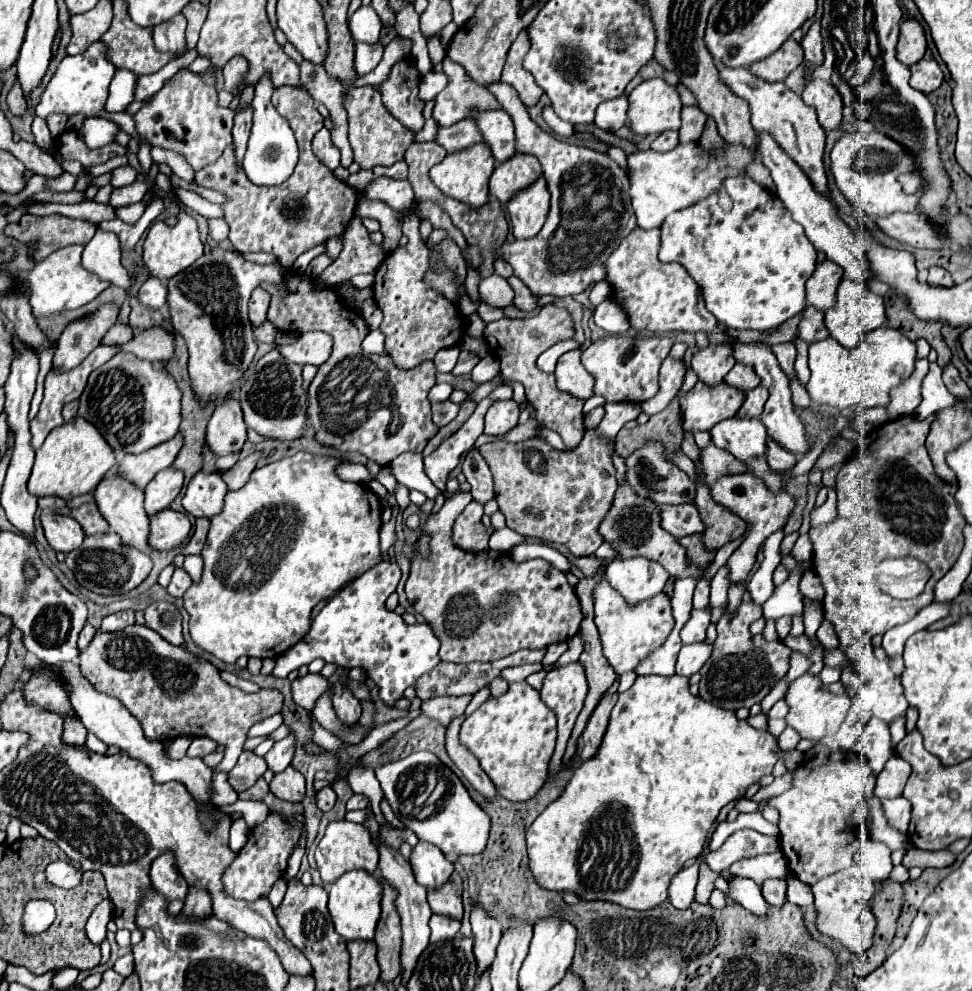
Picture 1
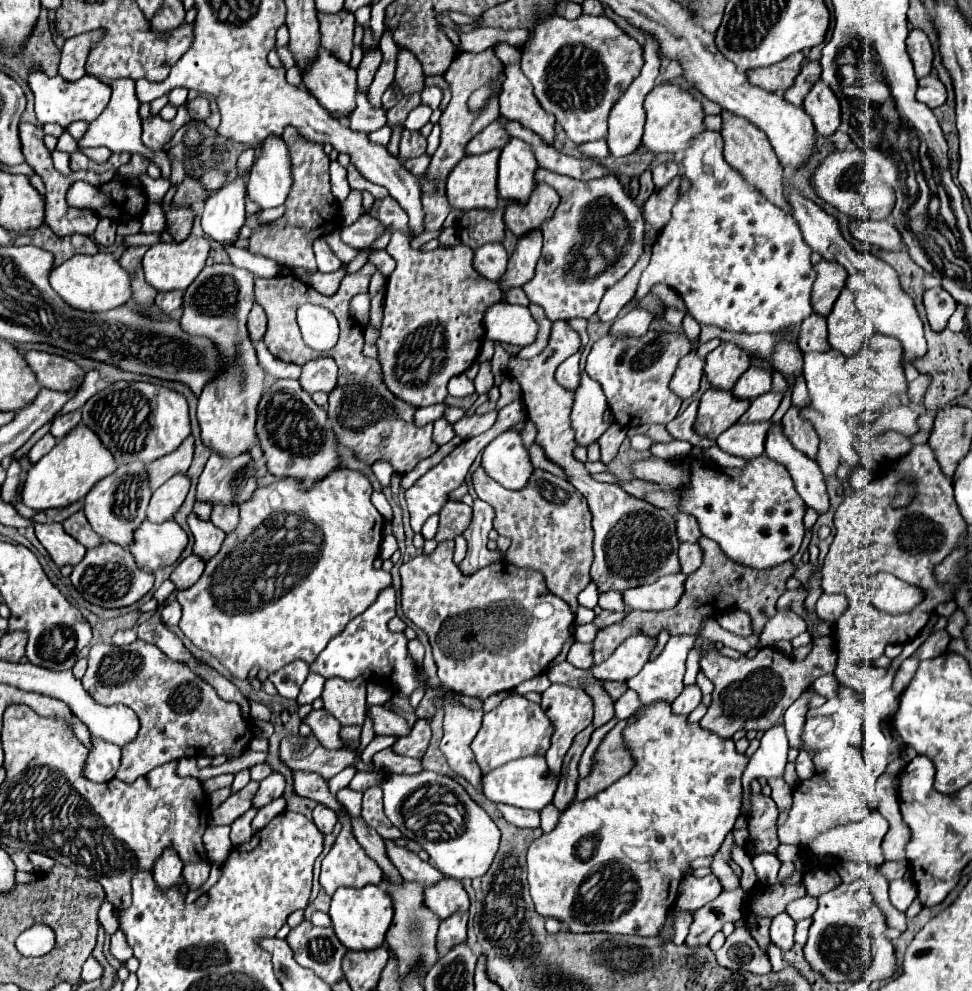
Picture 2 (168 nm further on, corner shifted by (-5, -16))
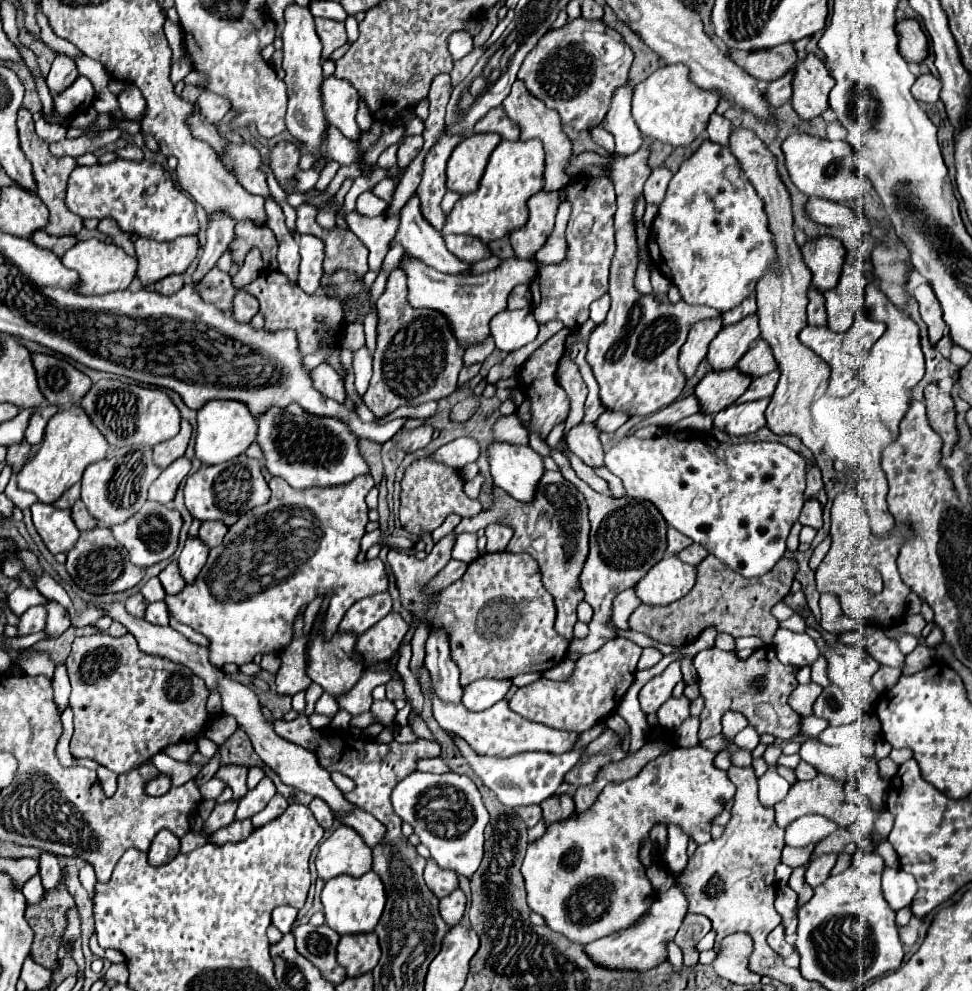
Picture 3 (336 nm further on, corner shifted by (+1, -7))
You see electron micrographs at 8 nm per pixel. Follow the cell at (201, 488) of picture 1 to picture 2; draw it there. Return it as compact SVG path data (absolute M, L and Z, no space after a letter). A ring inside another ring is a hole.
M194 514L188 516L188 524L190 524L190 530L194 534L194 548L192 548L194 554L200 560L208 562L220 550L222 540L224 540L224 532L210 522L198 520Z

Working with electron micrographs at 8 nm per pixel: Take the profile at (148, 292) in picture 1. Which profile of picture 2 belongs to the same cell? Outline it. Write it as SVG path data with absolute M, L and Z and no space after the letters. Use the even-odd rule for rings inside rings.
M158 292L156 296L156 306L164 312L164 314L172 314L176 310L182 308L182 292Z

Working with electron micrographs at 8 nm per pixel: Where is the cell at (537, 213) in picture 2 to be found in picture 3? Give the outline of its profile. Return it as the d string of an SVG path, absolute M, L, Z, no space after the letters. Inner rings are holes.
M538 191L528 199L528 221L526 225L510 233L510 243L516 257L530 259L548 239L554 229L556 211L560 205L560 191Z

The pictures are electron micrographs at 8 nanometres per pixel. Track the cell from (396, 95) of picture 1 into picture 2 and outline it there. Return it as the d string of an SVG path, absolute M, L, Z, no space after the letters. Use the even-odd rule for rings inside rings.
M404 130L402 132L402 140L400 140L400 158L416 158L422 156L426 152L426 138L420 132L410 132Z

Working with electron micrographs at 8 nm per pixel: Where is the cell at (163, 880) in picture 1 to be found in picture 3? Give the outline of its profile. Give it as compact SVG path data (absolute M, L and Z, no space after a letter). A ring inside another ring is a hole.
M160 831L148 849L148 863L152 867L160 867L170 863L178 853L180 853L180 839L170 831Z

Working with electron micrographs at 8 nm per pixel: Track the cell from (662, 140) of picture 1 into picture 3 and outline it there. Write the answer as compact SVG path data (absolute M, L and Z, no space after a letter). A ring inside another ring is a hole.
M660 165L660 167L654 167L646 185L644 185L644 199L646 203L656 203L660 205L662 199L664 199L664 193L666 193L666 187L672 179L672 173L666 165Z

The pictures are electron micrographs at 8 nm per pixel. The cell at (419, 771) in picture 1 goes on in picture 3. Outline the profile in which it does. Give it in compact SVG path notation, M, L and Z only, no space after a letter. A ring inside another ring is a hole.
M412 771L390 793L394 813L414 827L422 845L430 849L432 859L442 869L452 869L458 875L470 877L484 855L484 829L488 825L488 811L482 803L476 785L458 773L422 773Z

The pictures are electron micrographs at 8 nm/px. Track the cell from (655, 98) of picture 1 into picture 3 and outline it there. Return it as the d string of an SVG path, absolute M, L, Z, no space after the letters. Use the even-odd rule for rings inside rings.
M664 65L654 71L648 79L634 87L632 117L644 137L668 143L672 147L690 145L708 125L708 117L718 105L714 91L702 91L688 79L688 71L682 65Z

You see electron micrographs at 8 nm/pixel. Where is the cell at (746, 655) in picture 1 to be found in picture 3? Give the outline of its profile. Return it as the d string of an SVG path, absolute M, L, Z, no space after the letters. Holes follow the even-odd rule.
M764 645L764 647L756 649L748 659L740 659L736 655L736 651L722 651L718 647L710 647L710 649L698 651L694 655L694 667L698 671L700 693L706 697L704 709L700 713L700 733L698 733L700 741L722 733L720 719L726 711L740 711L750 721L750 725L754 725L758 735L770 733L770 735L786 741L798 733L800 715L790 709L788 695L798 685L796 675L800 671L800 667L780 663L772 645ZM760 703L768 703L774 709L776 717L768 719L768 721L758 717L756 707Z

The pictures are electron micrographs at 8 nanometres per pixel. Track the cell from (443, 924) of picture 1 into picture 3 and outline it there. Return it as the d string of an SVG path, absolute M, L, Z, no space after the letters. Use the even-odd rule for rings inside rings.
M454 891L448 897L440 901L440 915L448 927L454 927L460 923L466 907L466 897L462 891Z

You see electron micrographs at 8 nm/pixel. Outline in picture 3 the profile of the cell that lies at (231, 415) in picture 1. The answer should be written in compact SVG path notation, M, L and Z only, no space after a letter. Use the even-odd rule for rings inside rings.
M230 459L218 465L202 465L196 473L186 477L184 499L188 511L200 521L224 521L232 525L238 521L238 515L246 513L252 507L258 507L270 499L270 489L262 477L260 461L240 461Z

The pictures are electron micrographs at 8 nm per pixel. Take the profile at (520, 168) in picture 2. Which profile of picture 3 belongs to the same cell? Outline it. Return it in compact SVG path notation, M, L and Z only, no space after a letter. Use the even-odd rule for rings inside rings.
M538 139L532 141L500 141L492 151L486 165L480 187L472 195L462 195L458 205L446 217L442 235L474 235L484 243L504 237L512 229L526 223L526 199L542 189L542 171L544 171L544 149Z

